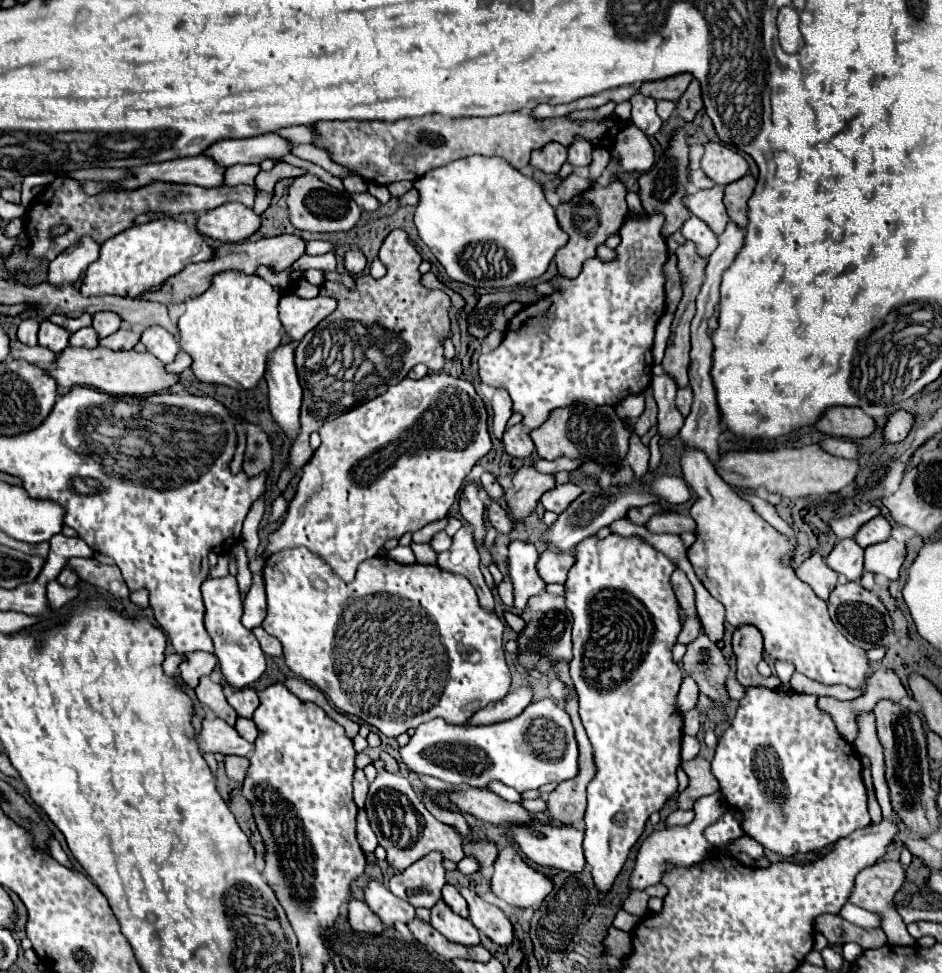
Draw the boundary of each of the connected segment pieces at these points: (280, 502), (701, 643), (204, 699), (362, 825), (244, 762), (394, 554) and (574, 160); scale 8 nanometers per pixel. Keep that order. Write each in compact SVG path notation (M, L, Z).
M280 496L280 498L276 498L276 500L274 500L274 504L272 504L272 516L270 516L270 520L272 520L272 522L276 522L276 520L280 520L280 518L284 516L284 512L286 512L286 508L288 508L288 500L286 500L284 496Z
M700 634L686 648L688 650L682 660L684 674L692 676L700 692L710 700L728 704L730 696L726 690L726 680L730 676L730 666L722 650L706 634Z
M202 676L200 678L200 684L196 686L196 696L198 700L208 706L218 718L222 718L224 722L228 722L230 726L236 724L236 712L230 708L230 704L226 702L224 698L224 692L222 692L222 686L212 682L208 676Z
M364 810L358 812L358 842L364 848L364 852L372 850L376 846L376 836L374 836L370 824L368 824L368 818L366 818Z
M226 756L224 758L224 766L226 766L226 774L228 774L230 780L242 782L244 780L244 772L248 768L248 758L242 758L242 756Z
M398 546L394 550L388 552L388 558L400 562L400 564L416 564L416 558L414 558L414 552L410 546Z
M576 136L574 144L568 148L568 162L572 166L588 166L590 152L592 152L592 144L588 144L588 140L584 140L582 136Z

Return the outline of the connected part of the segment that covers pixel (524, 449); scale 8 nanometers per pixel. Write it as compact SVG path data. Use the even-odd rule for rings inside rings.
M522 424L512 426L510 430L504 432L504 448L512 458L520 458L520 460L528 460L534 452L534 442L528 434L528 430Z

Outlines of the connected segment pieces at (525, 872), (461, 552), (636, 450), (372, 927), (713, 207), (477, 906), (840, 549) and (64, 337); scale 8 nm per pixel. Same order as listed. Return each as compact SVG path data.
M502 848L494 862L492 892L518 908L538 908L552 892L552 882L530 868L514 848Z
M462 526L454 536L452 536L452 546L450 550L438 554L438 566L442 570L448 570L452 574L460 574L464 578L470 580L470 584L476 588L478 594L478 602L484 610L494 612L494 598L490 588L484 582L484 576L478 568L480 556L478 556L478 548L474 544L472 532L468 526Z
M632 436L632 438L630 438L630 452L628 452L626 460L628 460L630 468L634 470L636 478L638 478L638 480L642 480L642 476L644 476L644 474L646 474L646 470L648 470L650 452L648 452L648 448L640 442L640 438L638 438L638 436Z
M350 900L348 904L348 922L354 932L368 932L368 934L380 934L384 930L380 918L368 908L366 902Z
M714 186L712 190L698 190L696 194L688 196L688 202L686 202L688 210L694 216L700 216L716 234L722 234L730 222L722 196L724 196L722 188Z
M460 888L460 894L468 902L470 922L482 934L486 934L492 942L496 942L500 946L510 946L514 940L514 928L512 928L510 920L506 918L506 914L498 906L484 902L476 892L472 892L468 888Z
M854 538L848 540L840 540L830 556L826 558L826 564L838 572L840 576L844 576L846 580L858 580L862 576L862 548L860 544L856 544Z
M42 320L40 322L40 330L38 330L38 344L44 348L50 348L52 352L62 352L68 346L68 338L70 332L52 324L50 320Z

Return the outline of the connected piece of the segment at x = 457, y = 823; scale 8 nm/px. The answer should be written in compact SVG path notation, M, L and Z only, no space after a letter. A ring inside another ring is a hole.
M424 796L424 804L426 804L426 808L440 820L440 822L444 822L444 824L450 824L452 828L456 828L464 838L468 838L468 840L474 840L474 834L472 834L472 828L468 826L468 822L464 820L464 816L460 814L460 812L450 812L450 810L442 810L442 808L438 808L436 804L434 804L434 800L432 798L428 798L428 796Z

